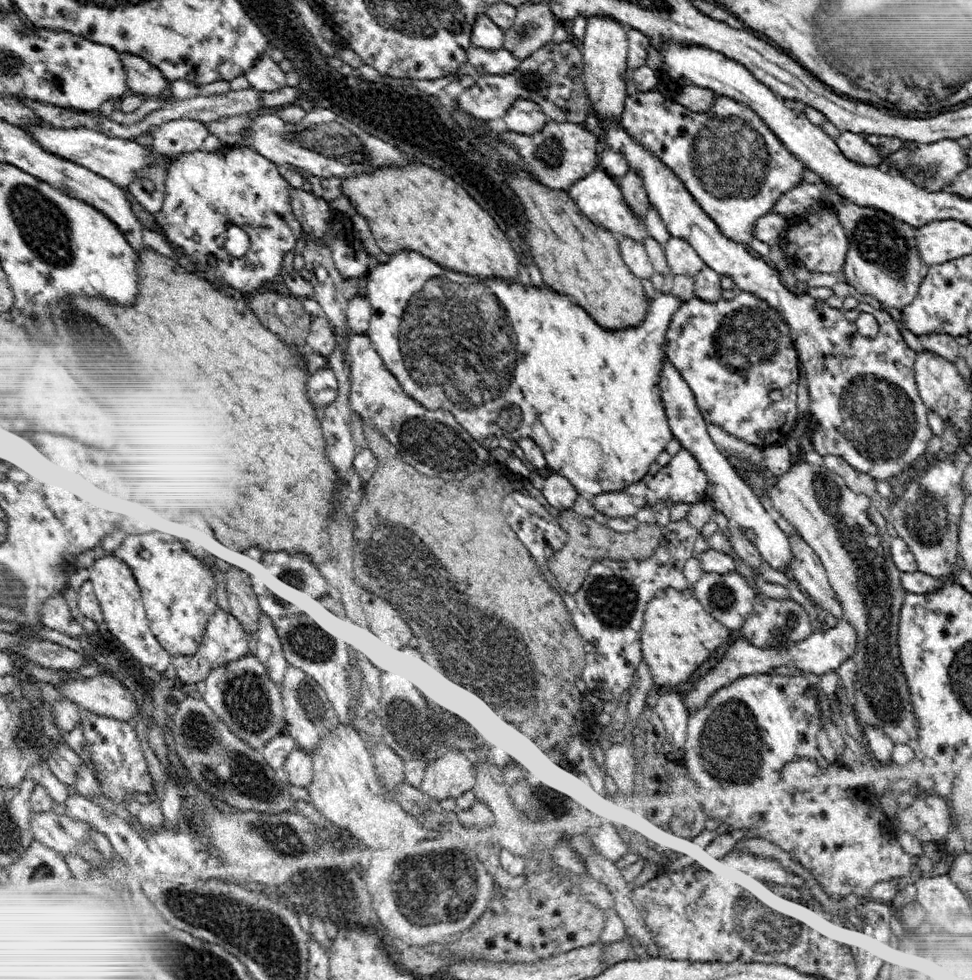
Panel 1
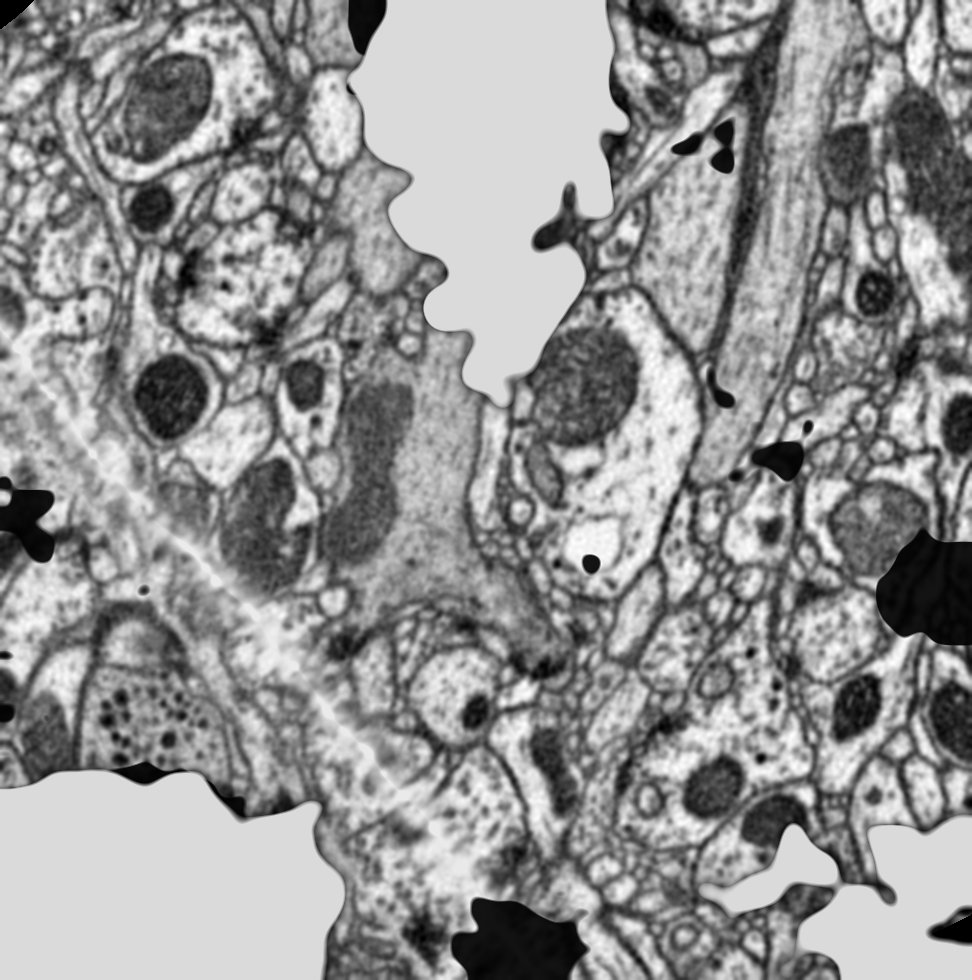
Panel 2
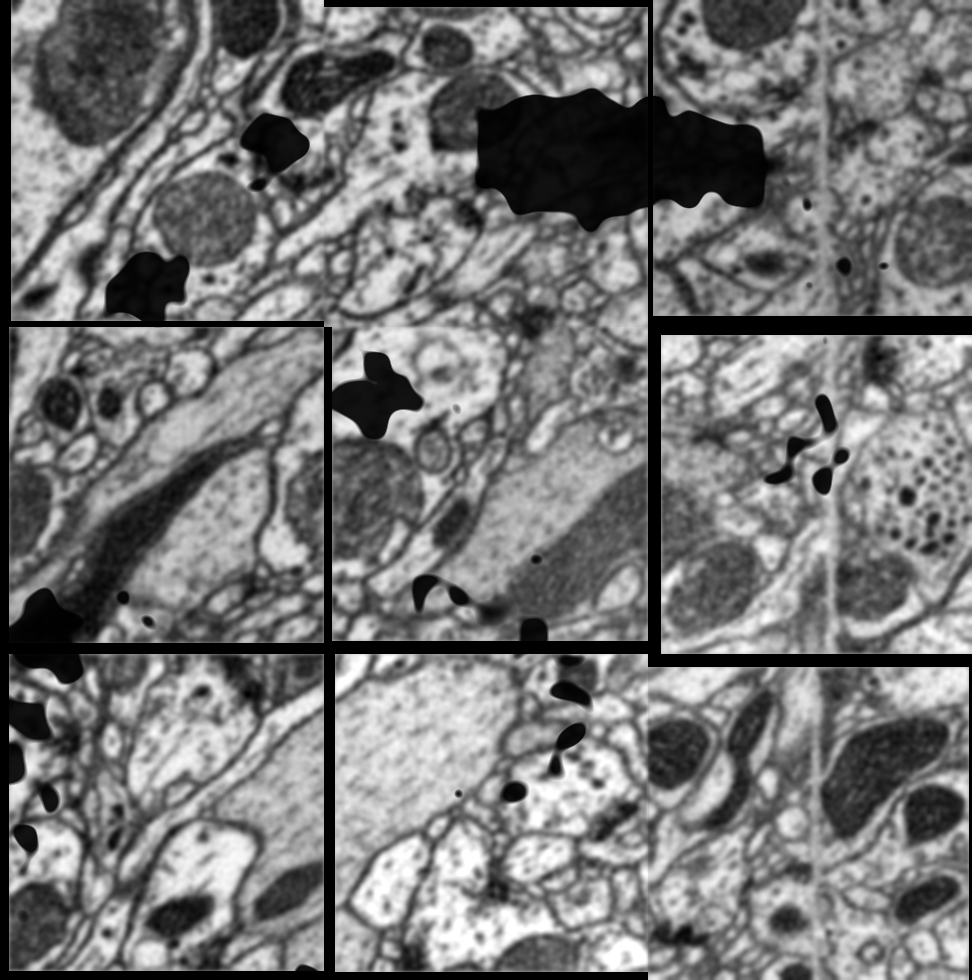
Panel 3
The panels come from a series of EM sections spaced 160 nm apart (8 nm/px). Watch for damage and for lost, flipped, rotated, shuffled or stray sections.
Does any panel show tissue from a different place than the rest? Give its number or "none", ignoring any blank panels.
none

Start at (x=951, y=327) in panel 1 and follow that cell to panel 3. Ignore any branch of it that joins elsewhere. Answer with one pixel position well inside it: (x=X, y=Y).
(x=348, y=23)

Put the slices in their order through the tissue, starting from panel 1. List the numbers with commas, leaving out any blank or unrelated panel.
1, 3, 2

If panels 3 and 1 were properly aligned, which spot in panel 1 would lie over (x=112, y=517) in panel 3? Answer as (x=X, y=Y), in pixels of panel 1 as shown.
(x=417, y=97)

